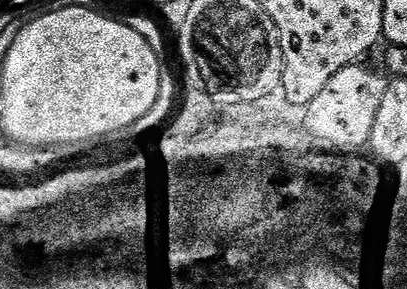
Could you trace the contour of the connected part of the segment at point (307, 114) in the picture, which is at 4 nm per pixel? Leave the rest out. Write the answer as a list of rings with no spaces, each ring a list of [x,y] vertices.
[[[357,62],[338,70],[338,74],[334,74],[334,78],[326,82],[326,90],[322,90],[322,94],[318,94],[318,98],[314,98],[314,102],[303,109],[302,116],[309,134],[314,139],[321,140],[325,149],[335,150],[340,154],[356,154],[368,143],[388,80],[380,77],[374,69],[363,68],[364,66]]]

